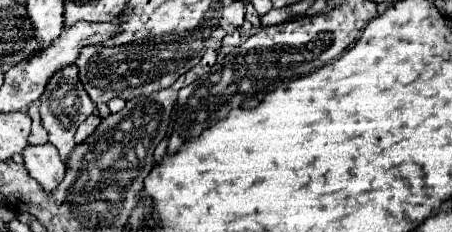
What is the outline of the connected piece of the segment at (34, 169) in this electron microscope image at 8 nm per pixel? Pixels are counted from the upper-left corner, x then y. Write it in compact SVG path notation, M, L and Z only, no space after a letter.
M50 143L28 145L22 151L22 157L30 177L34 177L42 185L44 191L52 191L62 183L66 165L62 163L58 149L54 149L54 145Z

